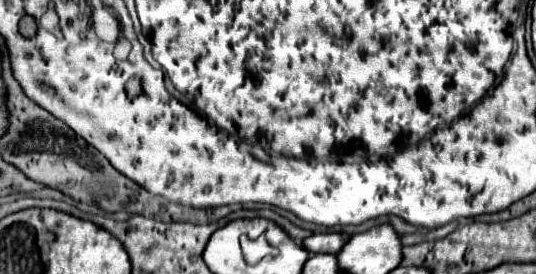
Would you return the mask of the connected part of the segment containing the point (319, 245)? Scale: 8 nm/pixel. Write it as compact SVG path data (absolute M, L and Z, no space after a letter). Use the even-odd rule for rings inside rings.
M316 233L316 235L310 235L308 239L302 241L302 245L310 251L310 253L332 253L336 255L344 243L350 239L350 235L346 233Z

